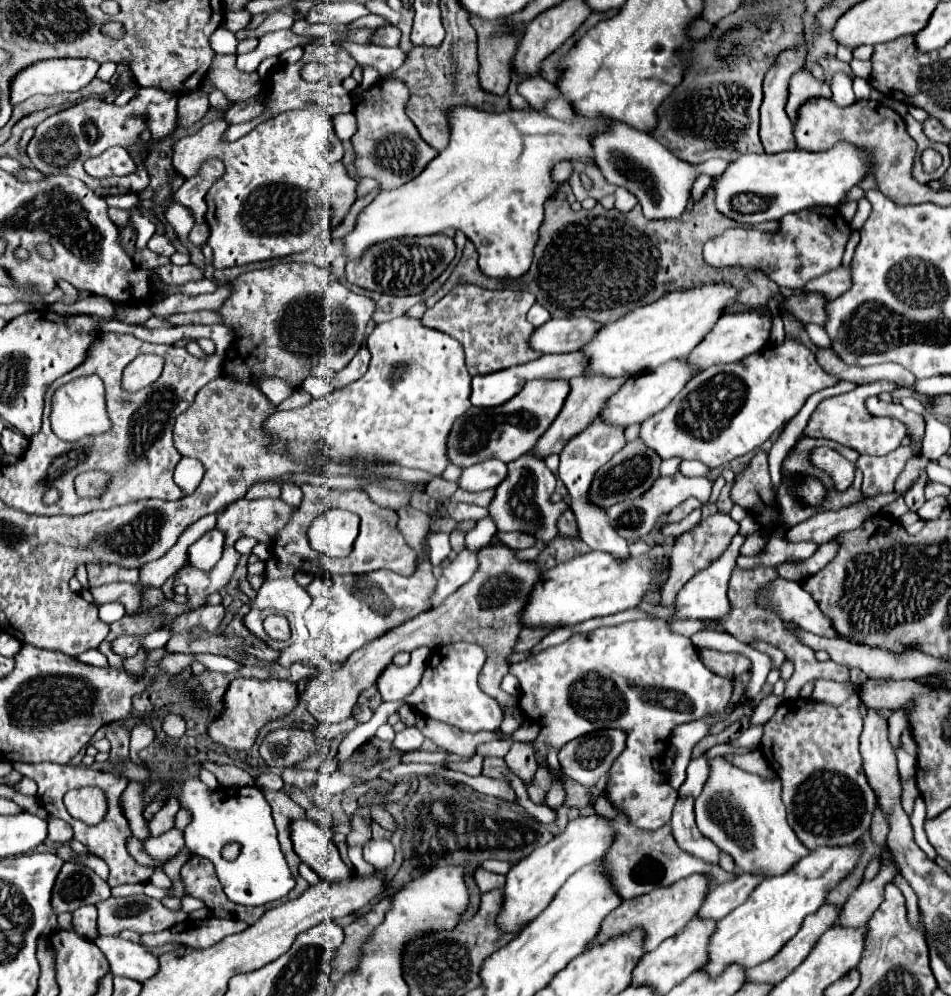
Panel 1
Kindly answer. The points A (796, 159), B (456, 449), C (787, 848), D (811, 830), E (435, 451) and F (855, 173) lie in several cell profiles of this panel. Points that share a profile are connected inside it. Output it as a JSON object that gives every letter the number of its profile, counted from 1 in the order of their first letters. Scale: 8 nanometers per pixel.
{"A":1,"B":2,"C":3,"D":4,"E":5,"F":1}

